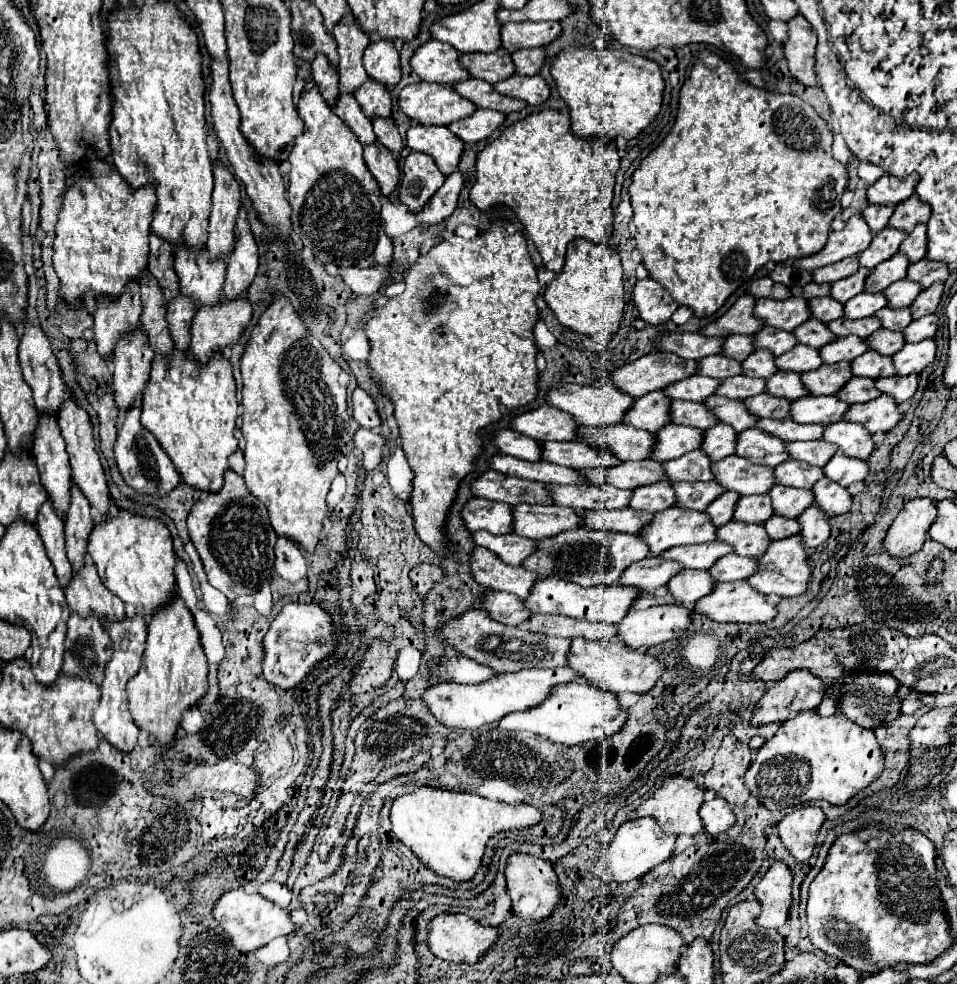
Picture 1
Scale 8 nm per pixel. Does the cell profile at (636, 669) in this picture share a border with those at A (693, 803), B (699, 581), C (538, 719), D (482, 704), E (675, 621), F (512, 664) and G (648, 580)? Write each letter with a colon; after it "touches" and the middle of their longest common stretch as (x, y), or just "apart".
A: apart
B: apart
C: touches (599, 686)
D: touches (575, 671)
E: touches (629, 646)
F: touches (568, 653)
G: apart

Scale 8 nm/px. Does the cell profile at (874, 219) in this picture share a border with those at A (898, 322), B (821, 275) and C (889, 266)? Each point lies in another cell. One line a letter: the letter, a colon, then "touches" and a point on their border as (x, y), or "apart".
A: apart
B: apart
C: apart

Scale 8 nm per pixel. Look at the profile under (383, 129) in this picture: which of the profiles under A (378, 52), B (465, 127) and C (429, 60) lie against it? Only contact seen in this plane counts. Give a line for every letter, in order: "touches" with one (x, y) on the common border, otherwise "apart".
A: apart
B: apart
C: apart

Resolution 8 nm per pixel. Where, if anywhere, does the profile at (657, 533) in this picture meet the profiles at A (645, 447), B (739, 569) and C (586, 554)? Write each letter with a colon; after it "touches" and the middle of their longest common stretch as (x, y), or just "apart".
A: apart
B: apart
C: touches (645, 542)

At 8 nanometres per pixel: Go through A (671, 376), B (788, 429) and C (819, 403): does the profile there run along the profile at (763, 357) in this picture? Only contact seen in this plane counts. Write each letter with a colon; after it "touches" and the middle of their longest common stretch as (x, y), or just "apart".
A: apart
B: apart
C: apart

